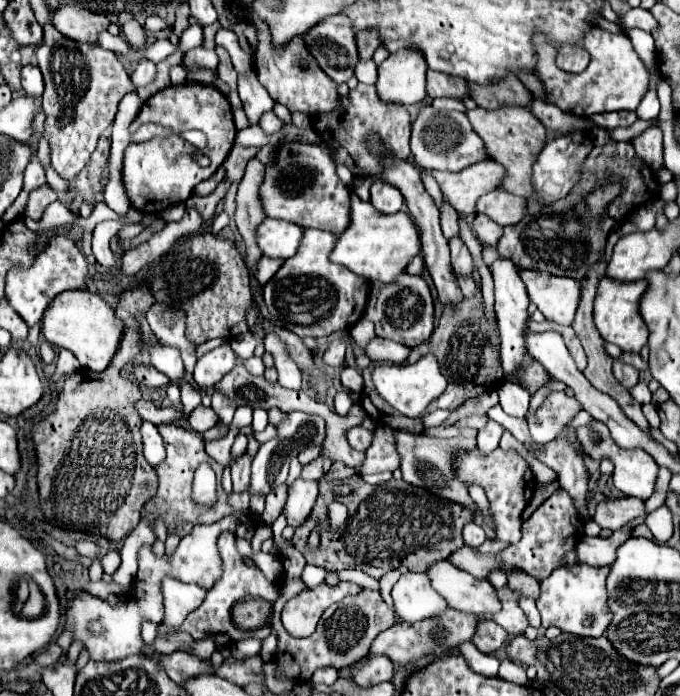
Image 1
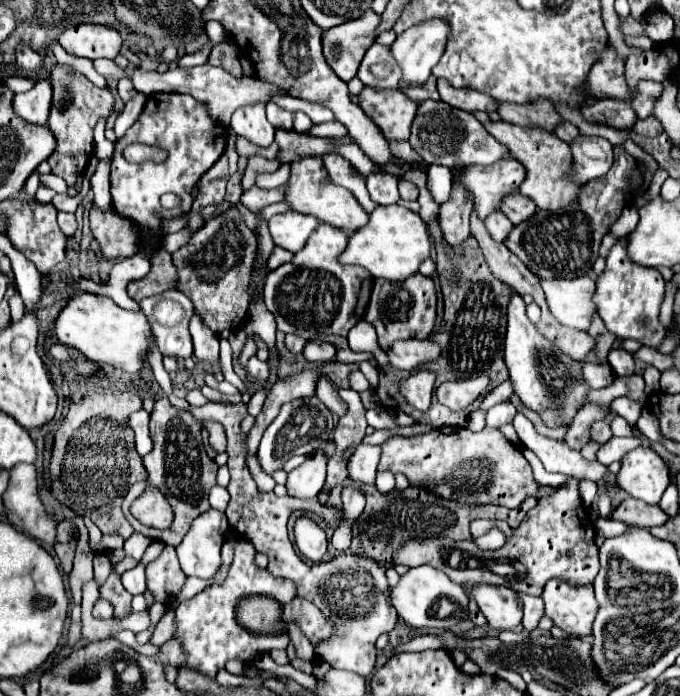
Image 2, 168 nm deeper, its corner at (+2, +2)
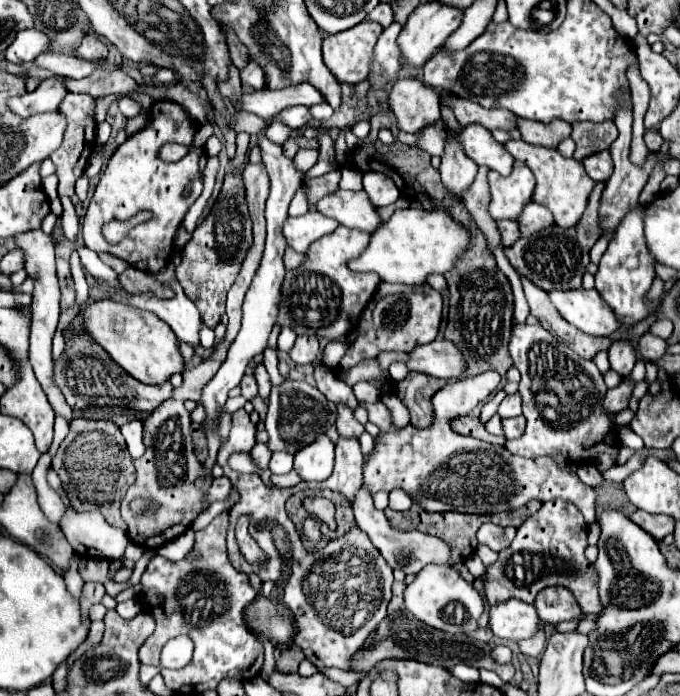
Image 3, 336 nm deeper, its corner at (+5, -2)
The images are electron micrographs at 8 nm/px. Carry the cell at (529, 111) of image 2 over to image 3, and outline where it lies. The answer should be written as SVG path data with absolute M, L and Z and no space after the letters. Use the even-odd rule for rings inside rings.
M518 119L518 131L522 133L522 139L532 145L542 147L558 147L558 143L566 137L570 137L572 127L566 121L554 119L552 123L538 123L538 121L526 121Z

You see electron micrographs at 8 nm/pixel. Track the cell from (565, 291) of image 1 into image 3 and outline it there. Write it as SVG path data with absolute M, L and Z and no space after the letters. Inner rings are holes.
M596 289L552 291L550 299L562 317L588 335L612 335L620 325Z

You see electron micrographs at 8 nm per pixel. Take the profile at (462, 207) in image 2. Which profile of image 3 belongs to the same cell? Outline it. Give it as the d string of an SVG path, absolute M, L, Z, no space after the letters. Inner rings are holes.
M440 107L440 113L442 113L442 123L446 127L446 153L442 155L440 175L442 175L442 183L454 195L460 197L462 191L470 187L470 183L474 181L478 165L468 155L464 155L462 147L458 147L456 135L458 131L462 131L462 125L454 119L450 107Z

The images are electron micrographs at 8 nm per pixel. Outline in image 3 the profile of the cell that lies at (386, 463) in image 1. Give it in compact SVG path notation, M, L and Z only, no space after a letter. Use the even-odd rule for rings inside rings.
M486 371L484 375L466 377L442 387L430 399L434 407L434 421L424 429L416 429L412 425L402 429L394 427L388 407L382 401L364 405L370 421L380 427L380 433L374 439L374 453L364 465L364 485L372 495L376 491L402 489L426 511L460 511L478 515L510 513L524 507L532 499L544 503L560 497L574 503L584 515L586 525L592 525L596 521L594 489L584 485L568 469L562 469L552 457L526 459L510 455L510 451L502 445L464 437L450 429L452 418L471 412L496 390L498 383L500 375L496 371Z

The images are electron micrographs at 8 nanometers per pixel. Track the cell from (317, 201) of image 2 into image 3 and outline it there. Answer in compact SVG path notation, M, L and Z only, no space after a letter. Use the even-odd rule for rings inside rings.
M336 191L316 203L316 209L326 217L336 219L340 225L374 233L378 229L380 215L376 207L366 199L366 191Z

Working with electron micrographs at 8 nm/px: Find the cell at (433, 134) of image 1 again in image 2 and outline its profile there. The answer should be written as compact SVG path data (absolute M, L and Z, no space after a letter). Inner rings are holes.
M425 99L419 103L409 143L429 165L437 163L449 169L467 165L489 165L507 155L507 147L501 145L497 139L493 139L471 113L449 107L447 103L433 99Z

